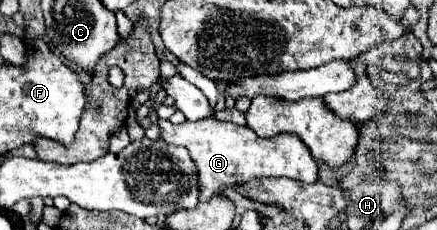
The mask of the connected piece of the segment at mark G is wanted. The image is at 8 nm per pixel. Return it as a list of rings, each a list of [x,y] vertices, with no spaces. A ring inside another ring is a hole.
[[[208,117],[204,121],[184,121],[180,125],[160,119],[158,125],[160,139],[166,145],[186,147],[190,151],[192,161],[198,169],[202,201],[220,193],[226,185],[244,183],[254,177],[292,177],[300,179],[306,185],[318,181],[318,165],[312,159],[310,149],[304,145],[304,141],[300,141],[300,137],[294,137],[294,133],[278,133],[274,137],[264,139],[248,127],[218,121],[216,117]]]

